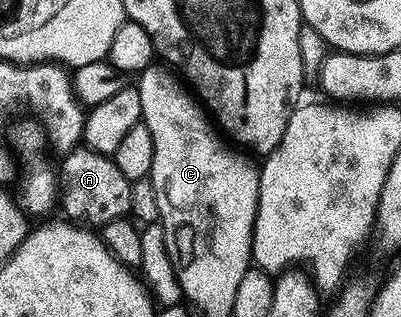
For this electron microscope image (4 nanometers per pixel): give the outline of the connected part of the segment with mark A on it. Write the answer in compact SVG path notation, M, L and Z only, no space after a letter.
M73 150L63 157L64 160L60 164L60 172L58 168L58 192L62 197L62 204L64 200L64 212L63 215L67 217L69 221L72 222L83 222L88 226L96 226L92 224L97 224L97 226L103 226L105 224L111 223L112 220L123 220L129 215L132 211L131 206L131 192L132 192L132 183L133 181L128 180L123 174L122 170L118 170L115 159L109 158L107 155L99 154L91 150Z

